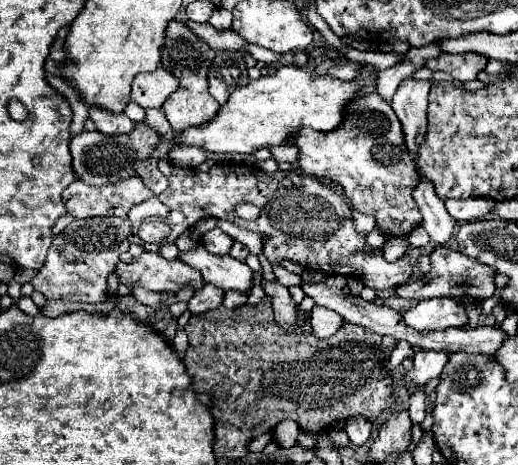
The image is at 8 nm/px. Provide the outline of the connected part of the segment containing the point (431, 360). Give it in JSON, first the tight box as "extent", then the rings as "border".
{"extent":[403,351,447,389],"border":[[[419,351],[415,353],[415,359],[413,359],[413,369],[409,369],[403,377],[403,383],[405,387],[409,389],[411,385],[425,385],[429,383],[431,379],[439,377],[445,363],[447,363],[447,355],[443,353],[437,353],[437,351]]]}

